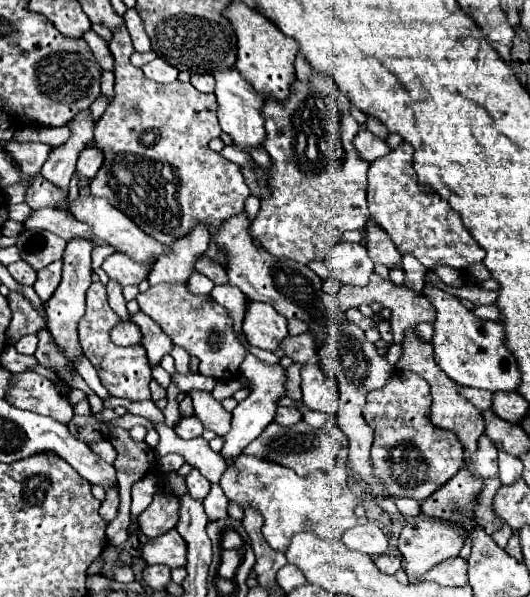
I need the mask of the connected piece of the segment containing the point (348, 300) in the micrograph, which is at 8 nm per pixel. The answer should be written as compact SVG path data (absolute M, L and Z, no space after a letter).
M376 273L372 274L371 282L366 287L352 287L352 285L342 285L340 293L338 293L338 311L348 311L352 307L360 307L362 303L372 303L378 301L384 307L388 307L392 311L392 316L389 319L391 331L393 333L392 343L402 343L406 329L416 327L422 321L434 323L434 307L430 307L430 301L424 295L416 295L414 291L410 291L408 287L396 287L392 285L392 281L384 281L380 279Z

